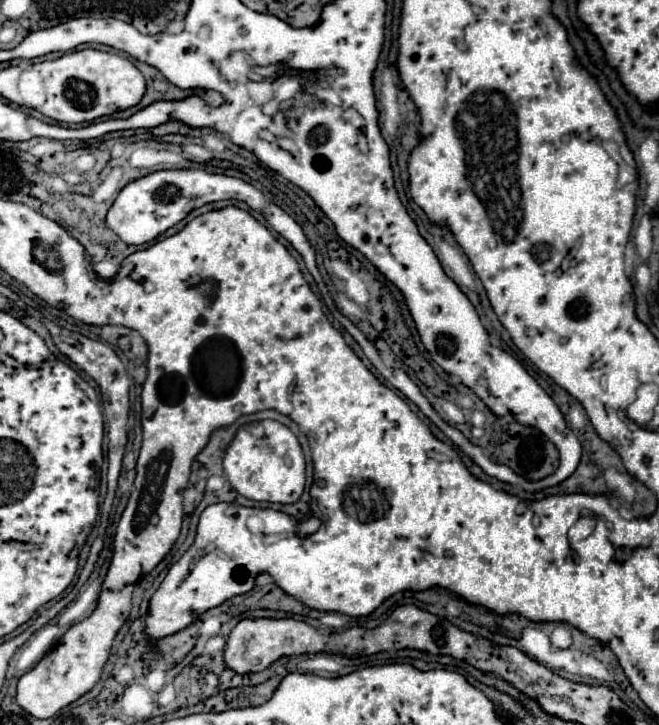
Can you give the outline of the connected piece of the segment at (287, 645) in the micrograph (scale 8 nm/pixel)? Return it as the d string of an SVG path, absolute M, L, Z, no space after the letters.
M284 618L284 620L240 620L236 628L230 632L226 650L224 650L224 664L234 670L236 674L250 674L250 672L262 672L282 656L294 656L294 654L308 654L308 652L338 652L332 650L328 636L320 634L316 628L312 628L306 622Z

